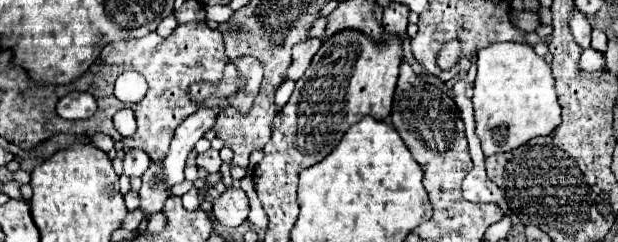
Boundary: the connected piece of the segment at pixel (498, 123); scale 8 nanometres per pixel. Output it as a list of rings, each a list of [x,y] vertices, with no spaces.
[[[495,42],[479,50],[479,70],[475,78],[475,94],[473,94],[473,108],[475,108],[475,122],[477,122],[477,136],[481,140],[481,148],[485,156],[513,150],[535,136],[547,136],[561,124],[561,106],[557,102],[555,78],[551,74],[551,66],[545,62],[543,56],[537,56],[533,46],[519,44],[519,42]]]

